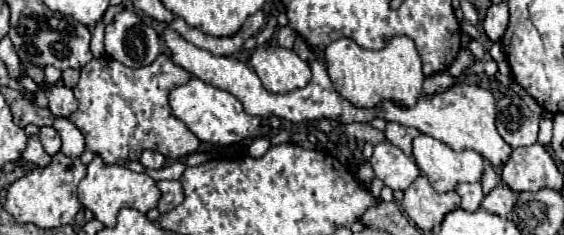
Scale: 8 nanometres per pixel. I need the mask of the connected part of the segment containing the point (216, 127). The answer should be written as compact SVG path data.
M191 76L189 82L169 90L169 106L171 106L171 114L175 118L179 118L181 122L185 122L185 126L201 142L211 142L211 144L225 146L225 144L241 142L247 136L263 136L263 134L269 134L269 132L279 128L279 118L275 118L275 116L269 118L267 126L259 126L261 118L245 114L241 102L233 94L229 94L225 90L219 90L215 86L209 86L195 76Z

